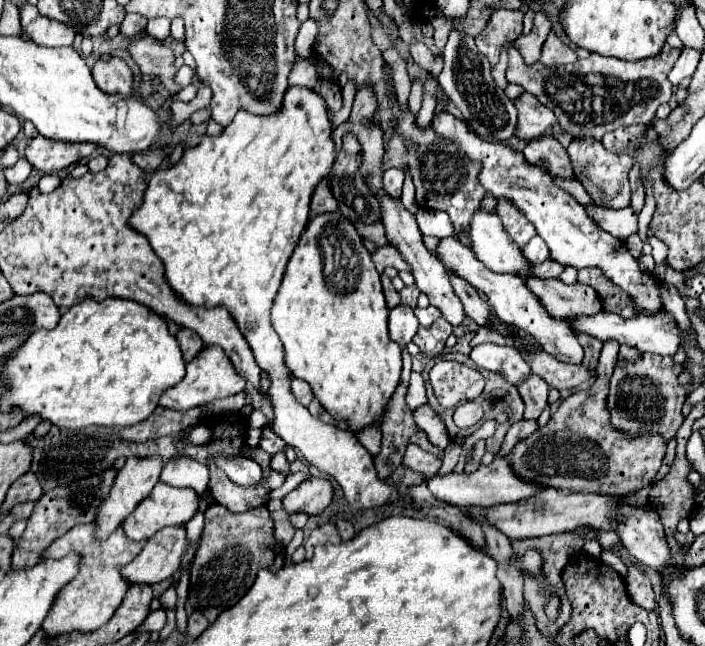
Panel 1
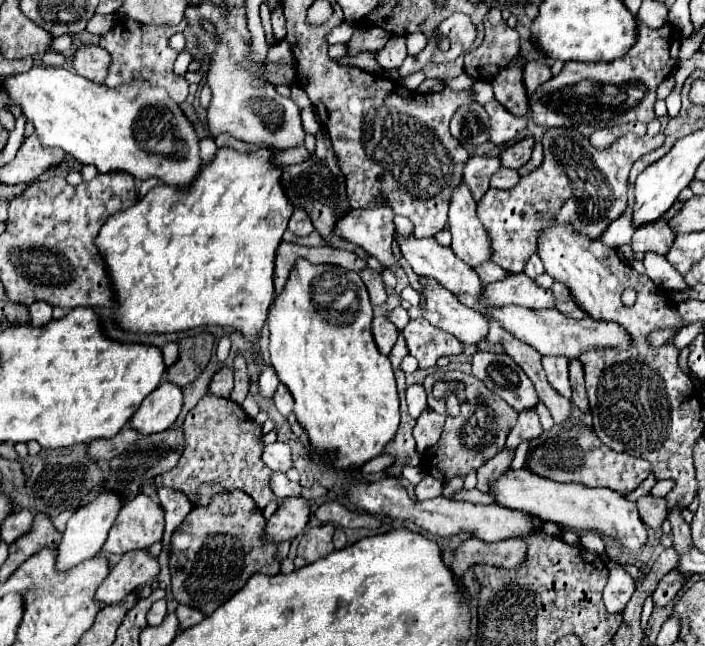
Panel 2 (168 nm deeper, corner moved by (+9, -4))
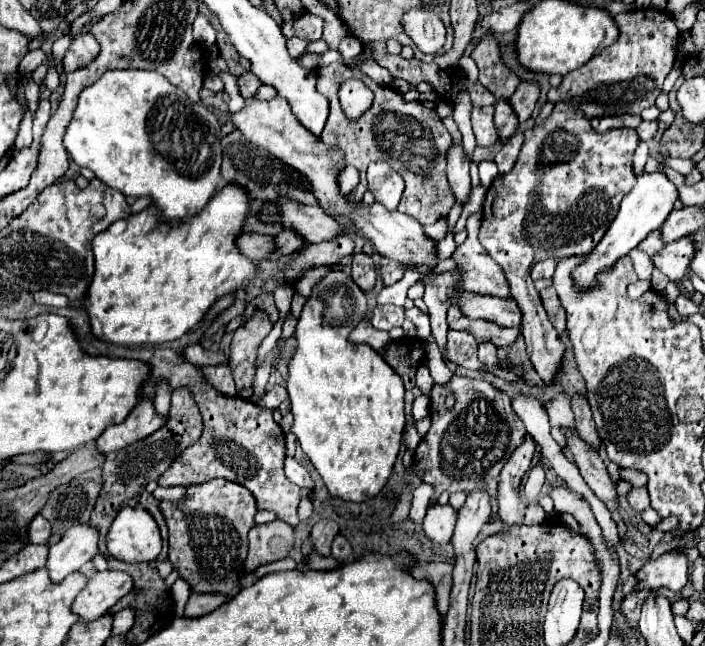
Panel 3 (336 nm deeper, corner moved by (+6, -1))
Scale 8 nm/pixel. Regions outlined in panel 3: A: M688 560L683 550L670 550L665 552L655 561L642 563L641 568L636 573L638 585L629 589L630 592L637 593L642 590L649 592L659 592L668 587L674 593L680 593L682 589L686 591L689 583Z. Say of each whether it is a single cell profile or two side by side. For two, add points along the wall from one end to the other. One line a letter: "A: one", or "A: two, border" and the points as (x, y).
A: one

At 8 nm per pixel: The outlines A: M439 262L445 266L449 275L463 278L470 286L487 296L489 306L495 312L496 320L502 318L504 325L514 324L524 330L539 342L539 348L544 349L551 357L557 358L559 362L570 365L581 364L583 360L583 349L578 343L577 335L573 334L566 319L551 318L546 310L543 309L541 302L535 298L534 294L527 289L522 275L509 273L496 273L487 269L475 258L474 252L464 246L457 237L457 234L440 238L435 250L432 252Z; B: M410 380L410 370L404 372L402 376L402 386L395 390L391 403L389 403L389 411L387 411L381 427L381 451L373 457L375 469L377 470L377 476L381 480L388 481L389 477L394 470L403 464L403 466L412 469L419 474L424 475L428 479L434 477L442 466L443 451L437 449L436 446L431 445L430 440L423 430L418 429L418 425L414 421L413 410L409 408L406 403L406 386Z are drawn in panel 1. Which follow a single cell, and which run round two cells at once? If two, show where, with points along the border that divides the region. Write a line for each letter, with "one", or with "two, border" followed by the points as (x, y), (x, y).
A: one
B: two, border (441, 459), (434, 453), (410, 443), (403, 453), (403, 463)

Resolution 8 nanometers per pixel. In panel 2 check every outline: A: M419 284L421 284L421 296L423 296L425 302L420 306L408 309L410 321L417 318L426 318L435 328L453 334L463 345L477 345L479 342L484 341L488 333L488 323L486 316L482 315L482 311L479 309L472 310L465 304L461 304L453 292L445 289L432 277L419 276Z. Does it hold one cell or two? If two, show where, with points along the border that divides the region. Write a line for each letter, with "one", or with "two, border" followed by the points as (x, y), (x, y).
A: one

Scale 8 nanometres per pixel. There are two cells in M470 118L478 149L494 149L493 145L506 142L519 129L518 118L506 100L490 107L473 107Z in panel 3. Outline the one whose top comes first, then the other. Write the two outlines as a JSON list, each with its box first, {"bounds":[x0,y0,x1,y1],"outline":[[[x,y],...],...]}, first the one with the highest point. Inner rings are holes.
[{"bounds":[493,100,519,144],"outline":[[[500,100],[500,102],[494,106],[495,112],[493,120],[495,120],[495,127],[498,136],[497,142],[500,144],[506,142],[513,133],[518,131],[519,122],[509,101]]]},{"bounds":[470,106,498,149],"outline":[[[495,106],[473,107],[470,111],[472,129],[476,137],[478,149],[490,148],[498,145],[495,120],[493,120]]]}]

